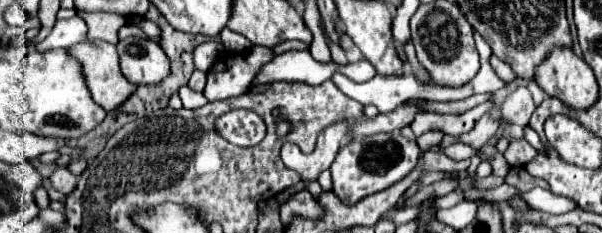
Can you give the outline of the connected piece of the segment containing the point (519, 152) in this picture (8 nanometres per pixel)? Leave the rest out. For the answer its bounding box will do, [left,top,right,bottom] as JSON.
[503,140,537,166]

